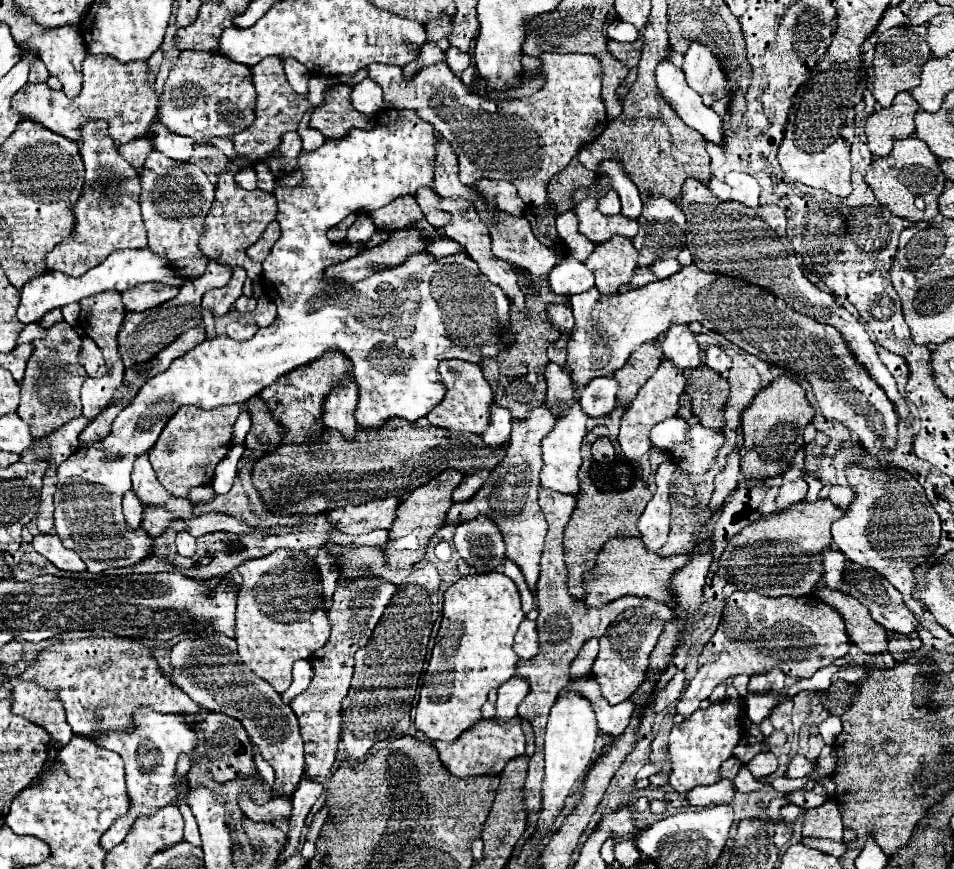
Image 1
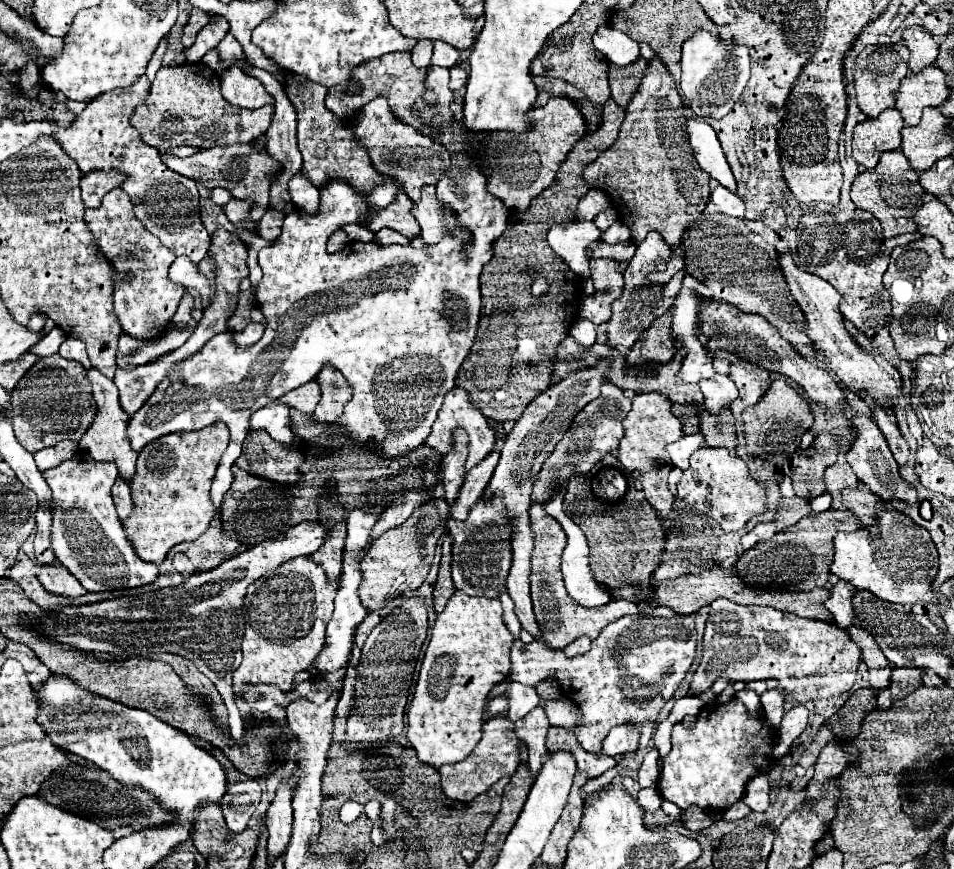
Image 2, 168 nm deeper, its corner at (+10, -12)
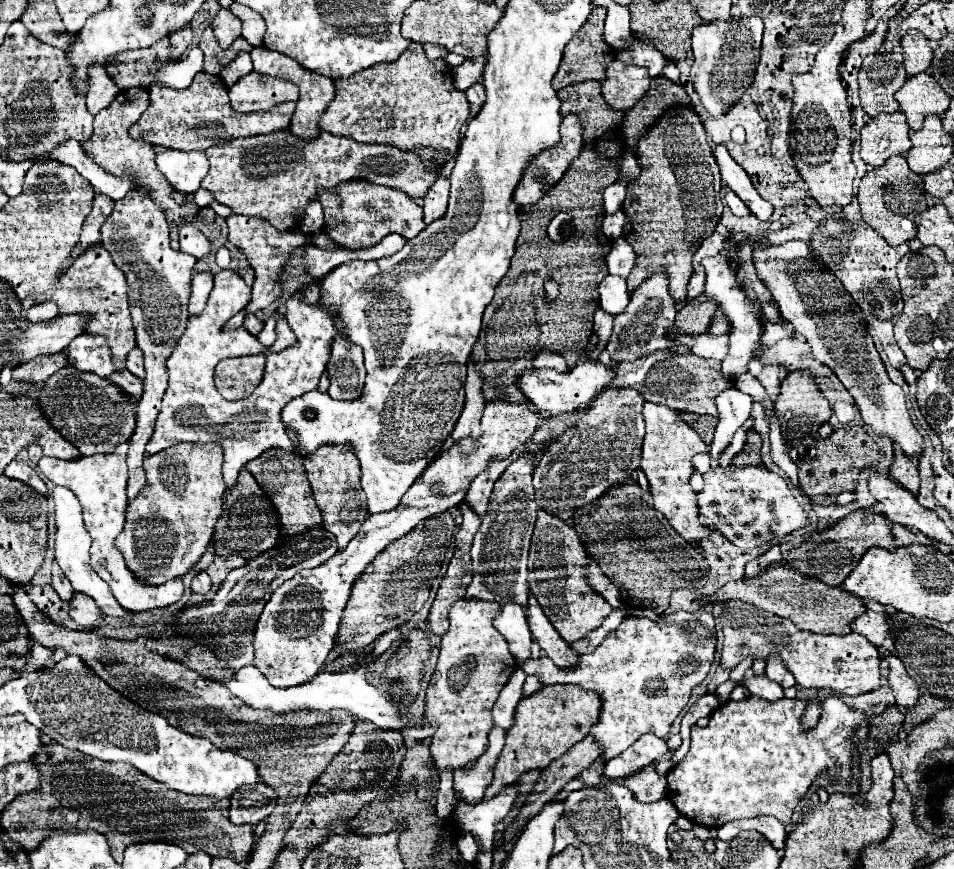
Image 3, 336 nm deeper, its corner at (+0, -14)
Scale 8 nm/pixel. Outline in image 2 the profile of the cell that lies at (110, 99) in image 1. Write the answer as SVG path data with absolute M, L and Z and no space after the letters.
M146 75L138 77L132 85L124 89L114 89L102 93L88 101L86 109L74 119L74 125L62 127L52 125L54 139L62 149L72 157L82 173L94 169L118 169L128 175L122 183L124 191L130 195L134 203L134 213L142 221L142 225L160 239L164 247L174 251L176 255L186 255L194 265L198 265L210 245L210 235L200 219L200 195L196 189L196 181L182 177L180 173L170 171L162 159L158 149L142 143L136 129L130 125L130 117L134 109L146 101L150 95L150 81Z

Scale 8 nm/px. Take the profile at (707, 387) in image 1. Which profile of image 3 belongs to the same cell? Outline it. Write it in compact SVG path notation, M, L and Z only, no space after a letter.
M750 431L748 433L748 441L742 449L742 453L736 455L734 459L734 465L736 467L746 467L746 465L756 465L756 467L762 467L762 453L760 453L760 447L762 447L762 439L756 431Z

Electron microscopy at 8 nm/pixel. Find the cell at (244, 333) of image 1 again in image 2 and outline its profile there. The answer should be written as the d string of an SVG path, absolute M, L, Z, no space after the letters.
M248 323L244 331L240 333L232 333L232 339L240 345L240 347L248 347L248 345L254 345L264 333L264 325L256 325L256 323Z

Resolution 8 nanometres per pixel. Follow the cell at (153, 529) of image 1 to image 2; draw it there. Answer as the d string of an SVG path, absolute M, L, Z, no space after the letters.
M214 423L200 431L168 433L140 451L136 475L130 483L134 509L126 523L122 523L140 559L158 565L172 545L194 541L208 529L216 515L216 509L210 505L208 491L228 441L230 431L226 425Z

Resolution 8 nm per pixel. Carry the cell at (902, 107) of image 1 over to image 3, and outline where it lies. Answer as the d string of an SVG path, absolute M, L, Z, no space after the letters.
M902 111L880 113L862 127L860 157L870 167L880 167L888 157L902 155L912 147L910 129Z

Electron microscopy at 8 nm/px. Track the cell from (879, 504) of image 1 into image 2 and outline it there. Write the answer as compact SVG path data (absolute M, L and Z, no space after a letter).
M878 511L874 525L860 527L858 531L852 531L852 533L838 533L834 537L834 561L830 571L838 579L852 583L856 589L866 589L874 593L876 597L890 603L902 603L902 605L906 603L914 605L916 601L938 603L938 597L930 591L930 583L938 571L938 553L934 549L930 533L918 523L914 523L902 511Z

